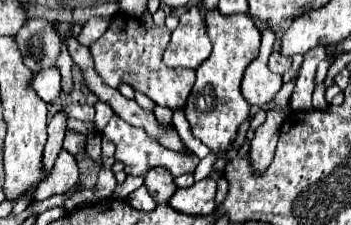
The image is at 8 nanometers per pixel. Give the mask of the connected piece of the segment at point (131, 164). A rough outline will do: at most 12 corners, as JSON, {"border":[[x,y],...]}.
{"border":[[114,115],[104,127],[126,175],[166,167],[194,173],[198,157],[166,151],[142,127]]}

